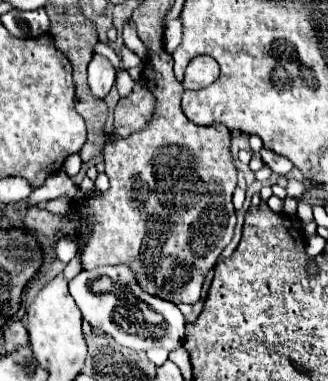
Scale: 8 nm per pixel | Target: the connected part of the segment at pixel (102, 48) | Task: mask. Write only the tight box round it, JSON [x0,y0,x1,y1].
[94,42,120,66]

